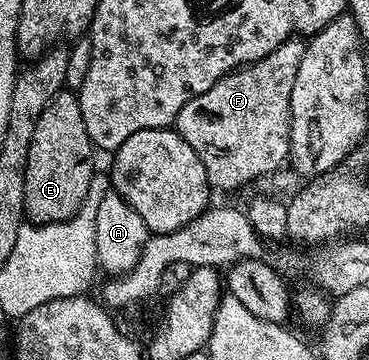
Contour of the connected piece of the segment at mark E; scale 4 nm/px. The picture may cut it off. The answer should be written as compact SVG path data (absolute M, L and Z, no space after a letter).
M63 90L44 106L44 114L32 130L32 146L28 146L28 162L24 174L24 206L26 220L31 224L59 224L71 220L82 208L85 200L91 198L90 184L96 177L94 171L94 143L88 138L88 126L84 126L84 114L80 114L77 91Z

